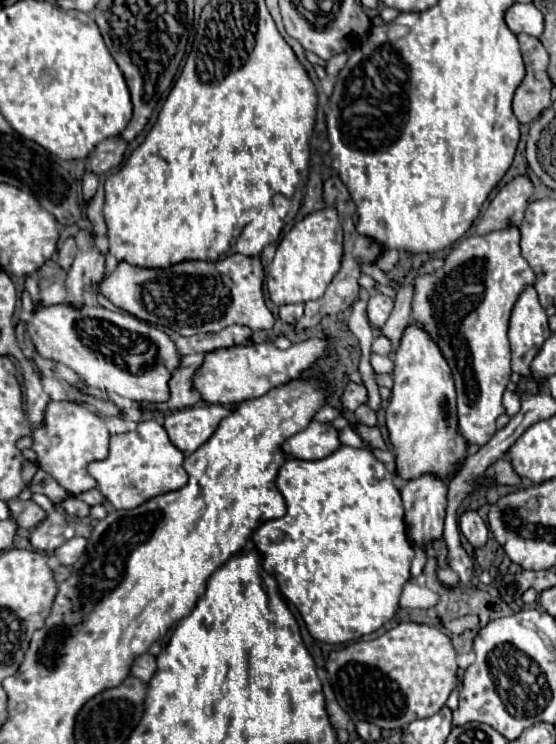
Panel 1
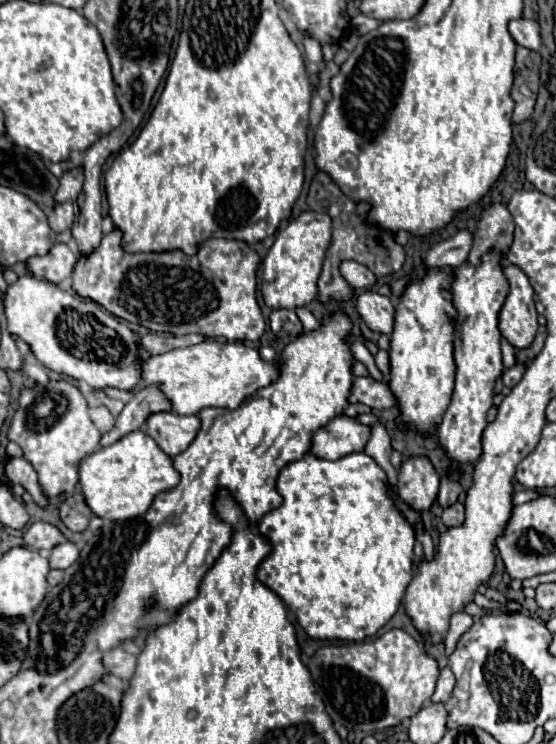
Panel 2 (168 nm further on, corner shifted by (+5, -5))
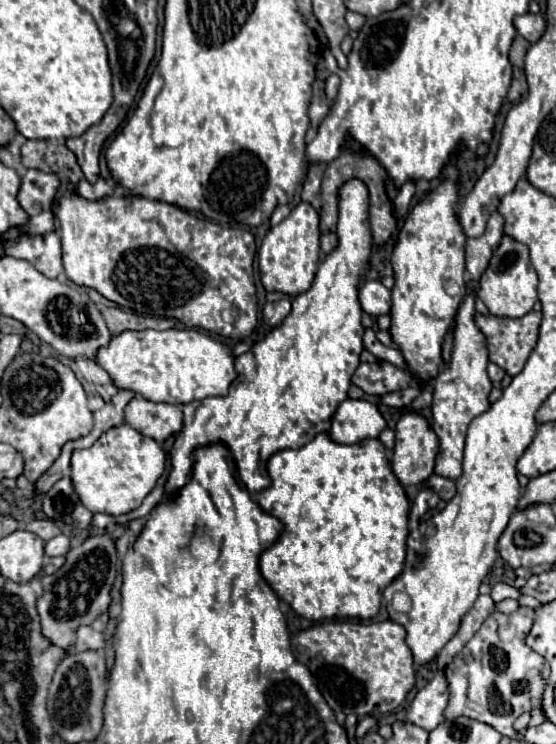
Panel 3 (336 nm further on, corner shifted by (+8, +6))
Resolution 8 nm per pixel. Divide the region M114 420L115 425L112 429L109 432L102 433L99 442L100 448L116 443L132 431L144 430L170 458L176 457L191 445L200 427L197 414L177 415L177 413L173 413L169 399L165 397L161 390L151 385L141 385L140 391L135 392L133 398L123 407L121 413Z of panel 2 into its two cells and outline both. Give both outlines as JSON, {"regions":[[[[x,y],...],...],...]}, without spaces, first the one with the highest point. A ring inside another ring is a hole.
{"regions":[[[[141,385],[140,391],[135,392],[133,398],[114,419],[115,425],[112,429],[102,433],[100,448],[116,443],[132,431],[144,430],[148,415],[168,410],[171,410],[171,403],[161,390],[151,385]]],[[[168,410],[148,415],[144,431],[166,455],[174,458],[191,445],[199,427],[197,414],[177,415]]]]}

